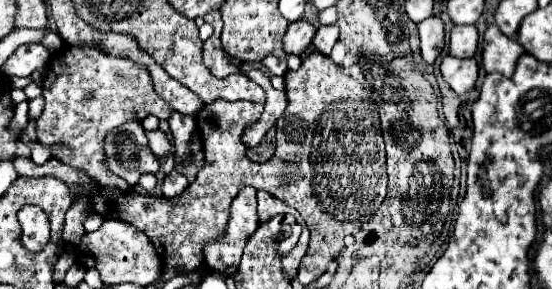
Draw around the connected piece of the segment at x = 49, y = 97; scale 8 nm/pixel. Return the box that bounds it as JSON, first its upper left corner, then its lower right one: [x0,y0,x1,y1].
[37,47,171,189]

